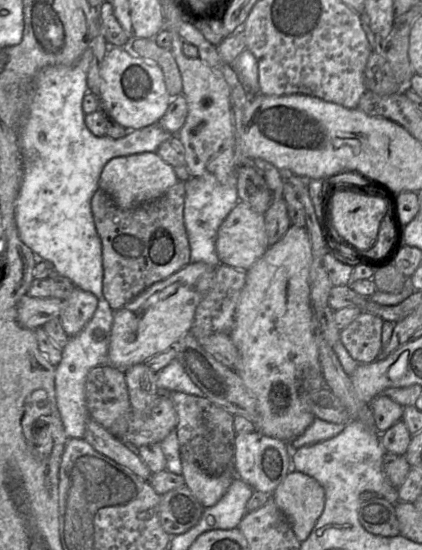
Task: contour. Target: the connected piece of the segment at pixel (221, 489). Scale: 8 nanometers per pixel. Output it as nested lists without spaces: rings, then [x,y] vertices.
[[[181,458],[185,485],[204,508],[214,506],[226,493],[235,479],[234,470],[220,475],[209,475],[197,465]]]

